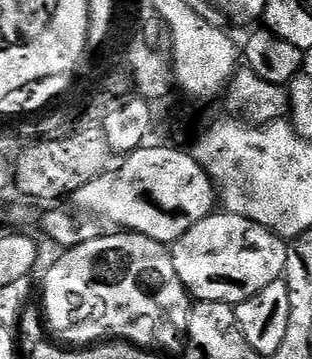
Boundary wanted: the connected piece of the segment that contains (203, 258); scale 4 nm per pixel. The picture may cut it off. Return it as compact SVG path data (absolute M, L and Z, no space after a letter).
M214 212L208 218L199 220L189 231L172 243L171 253L175 272L179 272L179 280L183 280L185 289L197 302L228 302L236 304L263 292L267 284L278 281L284 275L287 260L287 246L272 230L266 226L255 224L243 216Z

